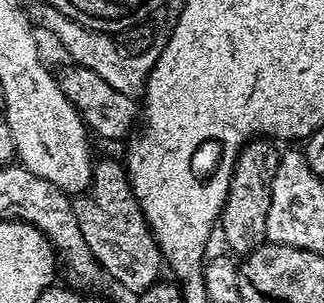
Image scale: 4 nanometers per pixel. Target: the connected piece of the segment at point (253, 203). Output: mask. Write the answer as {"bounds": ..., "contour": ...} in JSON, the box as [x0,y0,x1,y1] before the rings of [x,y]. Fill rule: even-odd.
{"bounds":[219,139,281,255],"contour":[[[254,139],[248,141],[237,154],[229,194],[221,209],[219,222],[219,233],[225,236],[230,254],[244,255],[266,244],[267,211],[271,211],[271,183],[275,183],[275,171],[281,161],[281,153],[273,145],[276,144],[269,139]]]}

